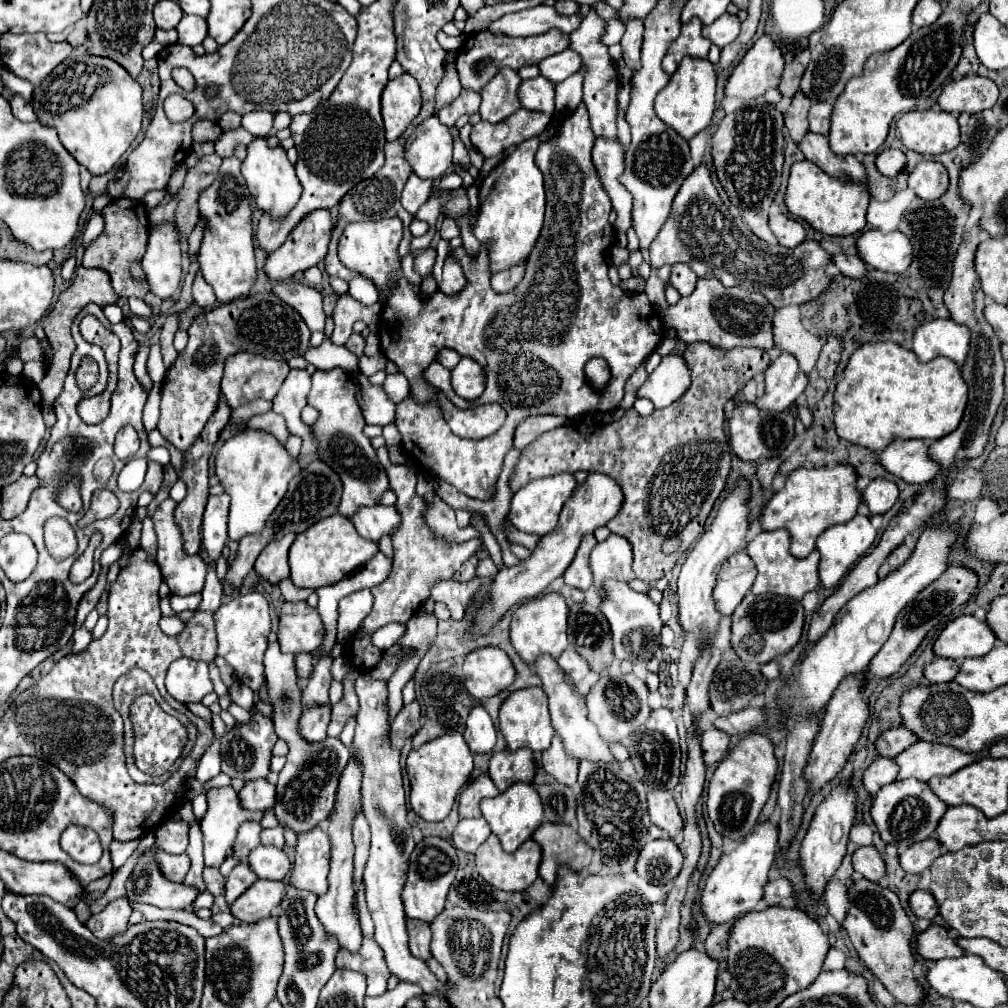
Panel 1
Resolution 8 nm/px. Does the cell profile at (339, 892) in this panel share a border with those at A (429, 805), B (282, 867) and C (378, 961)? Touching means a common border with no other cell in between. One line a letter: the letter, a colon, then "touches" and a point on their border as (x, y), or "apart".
A: apart
B: apart
C: touches (353, 951)

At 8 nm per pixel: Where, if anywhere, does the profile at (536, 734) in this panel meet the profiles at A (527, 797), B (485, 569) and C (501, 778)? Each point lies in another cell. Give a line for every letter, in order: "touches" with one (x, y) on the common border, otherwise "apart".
A: apart
B: apart
C: touches (519, 748)

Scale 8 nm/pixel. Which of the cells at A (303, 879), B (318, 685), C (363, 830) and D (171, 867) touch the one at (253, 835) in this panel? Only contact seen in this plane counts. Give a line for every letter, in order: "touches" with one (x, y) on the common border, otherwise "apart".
A: apart
B: apart
C: apart
D: apart

